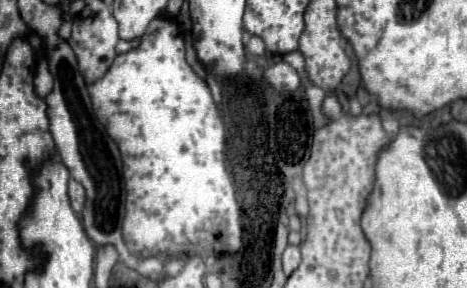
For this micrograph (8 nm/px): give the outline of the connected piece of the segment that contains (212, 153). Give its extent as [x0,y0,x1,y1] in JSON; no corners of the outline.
[87,17,243,261]

